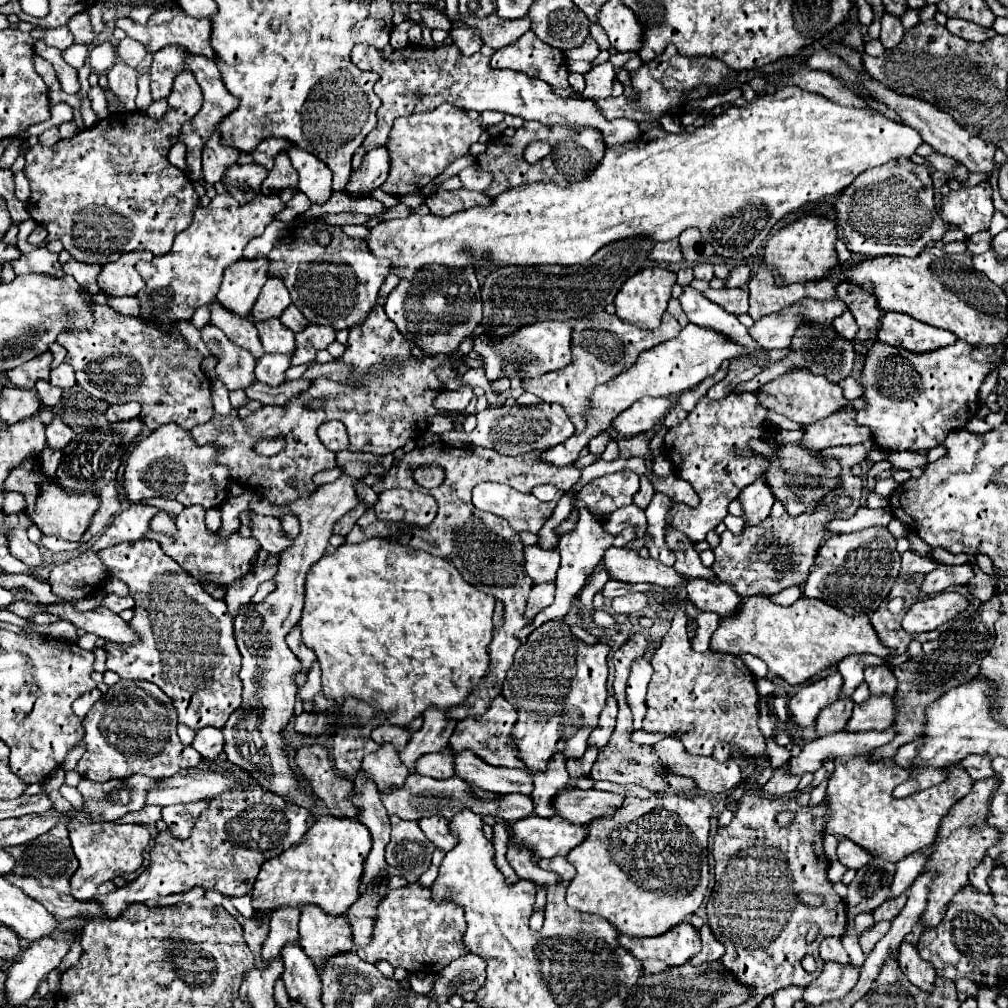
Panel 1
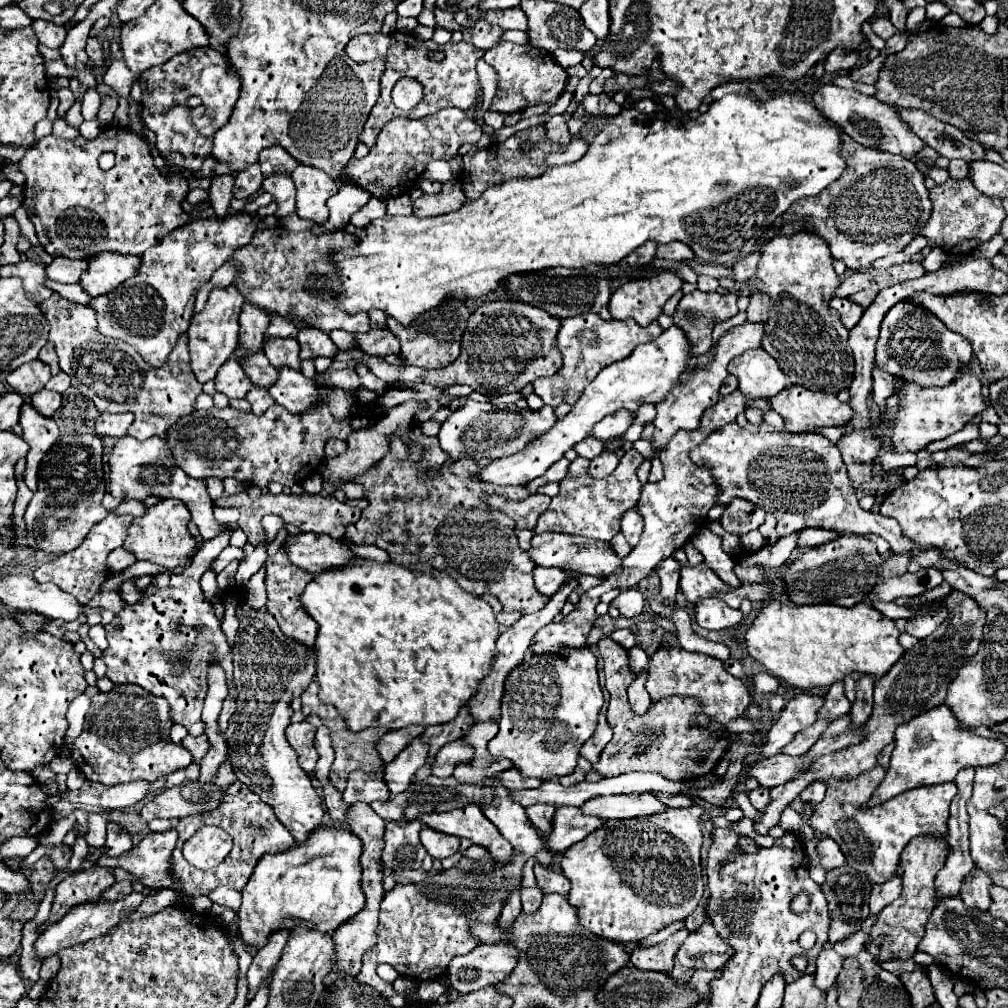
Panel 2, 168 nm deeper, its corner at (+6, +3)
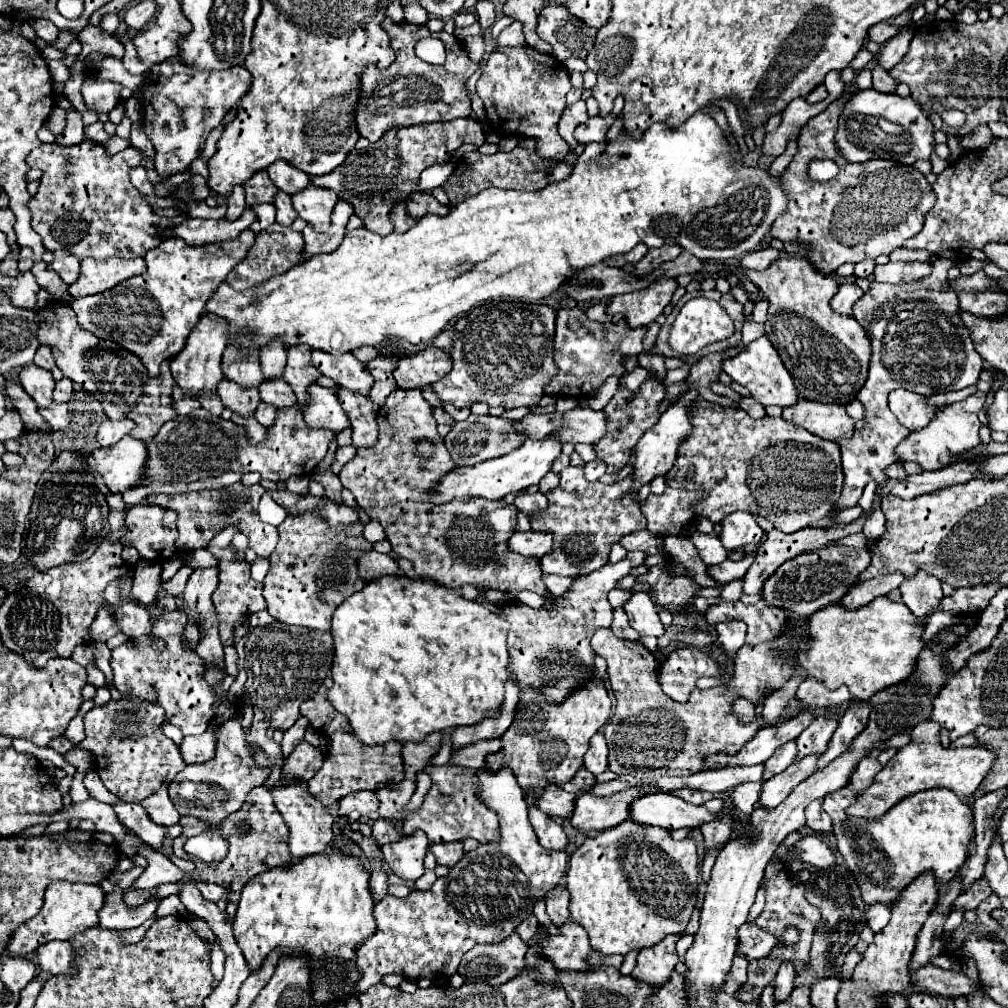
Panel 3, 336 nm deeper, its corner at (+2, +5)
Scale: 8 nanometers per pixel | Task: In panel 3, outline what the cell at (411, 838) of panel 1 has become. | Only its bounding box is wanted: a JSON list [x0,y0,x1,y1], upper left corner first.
[382,830,428,880]

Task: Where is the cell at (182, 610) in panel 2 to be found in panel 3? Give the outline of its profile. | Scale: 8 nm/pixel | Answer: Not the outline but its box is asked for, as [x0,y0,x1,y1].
[110,612,214,736]

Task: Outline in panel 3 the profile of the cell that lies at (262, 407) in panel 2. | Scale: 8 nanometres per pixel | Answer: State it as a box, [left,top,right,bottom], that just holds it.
[254,402,276,428]

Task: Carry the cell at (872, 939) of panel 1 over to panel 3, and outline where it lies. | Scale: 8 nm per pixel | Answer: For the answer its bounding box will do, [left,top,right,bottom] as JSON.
[909,964,982,998]

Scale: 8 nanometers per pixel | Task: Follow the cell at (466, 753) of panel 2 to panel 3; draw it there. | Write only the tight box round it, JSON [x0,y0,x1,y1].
[450,740,502,770]

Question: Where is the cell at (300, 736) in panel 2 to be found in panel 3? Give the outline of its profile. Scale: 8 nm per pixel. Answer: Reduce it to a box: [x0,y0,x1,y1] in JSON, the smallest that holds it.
[282,740,322,782]

